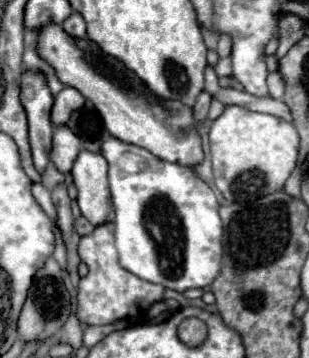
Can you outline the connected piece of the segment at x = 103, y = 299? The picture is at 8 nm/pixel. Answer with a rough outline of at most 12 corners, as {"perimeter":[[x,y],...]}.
{"perimeter":[[113,224],[79,242],[89,274],[77,318],[111,324],[163,300],[163,286],[129,274]]}

